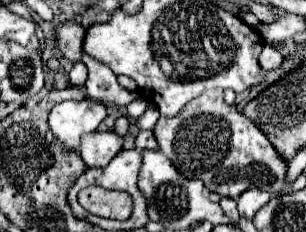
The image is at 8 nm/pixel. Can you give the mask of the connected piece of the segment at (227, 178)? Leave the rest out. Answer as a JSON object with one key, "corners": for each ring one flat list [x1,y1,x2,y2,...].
{"corners":[[222,89,204,91,176,117,160,117,154,127,160,151,184,177,198,177,208,191,220,197,238,199,238,195,254,187,270,195,280,193,286,189,286,163,254,121,238,113,234,105,226,105,222,95]]}

